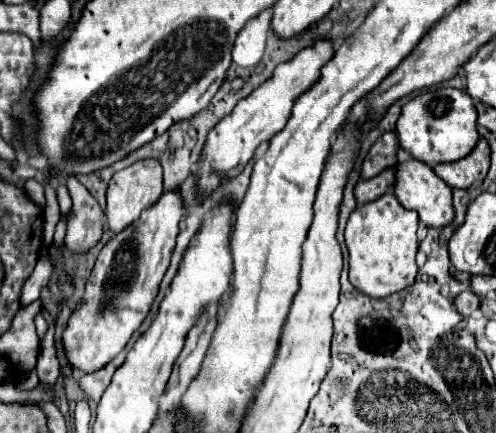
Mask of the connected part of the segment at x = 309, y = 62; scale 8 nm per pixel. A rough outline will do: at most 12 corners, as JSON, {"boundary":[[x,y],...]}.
{"boundary":[[316,40],[210,130],[200,194],[236,176],[334,58]]}

